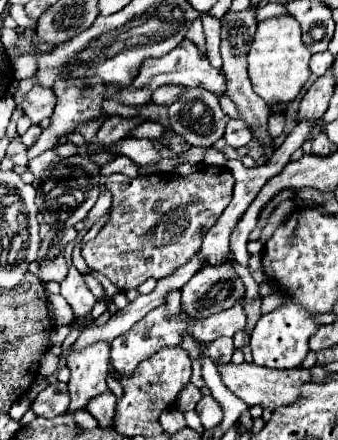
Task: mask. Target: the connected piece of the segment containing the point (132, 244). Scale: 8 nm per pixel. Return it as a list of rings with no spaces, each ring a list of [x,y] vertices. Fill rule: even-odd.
[[[202,167],[188,177],[152,173],[132,179],[112,173],[104,185],[112,193],[110,217],[100,233],[82,247],[82,257],[92,271],[104,273],[120,291],[128,291],[150,277],[168,277],[198,253],[206,229],[230,203],[234,177],[226,167]]]

